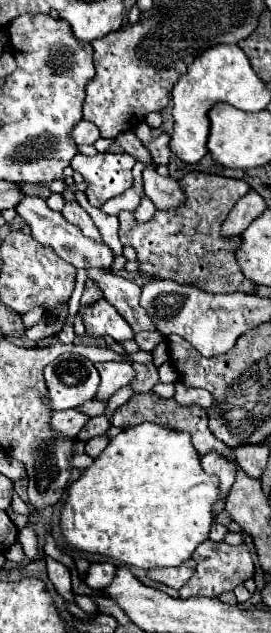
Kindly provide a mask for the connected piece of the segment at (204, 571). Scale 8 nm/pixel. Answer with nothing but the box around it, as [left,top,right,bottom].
[179,541,255,599]

